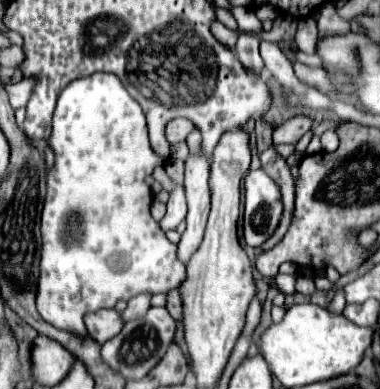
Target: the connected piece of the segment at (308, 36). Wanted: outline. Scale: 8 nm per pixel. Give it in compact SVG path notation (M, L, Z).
M312 16L310 18L302 18L298 22L298 30L296 30L298 50L302 50L306 54L312 54L314 52L314 46L316 46L316 36L318 36L316 20Z

